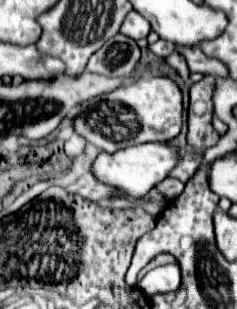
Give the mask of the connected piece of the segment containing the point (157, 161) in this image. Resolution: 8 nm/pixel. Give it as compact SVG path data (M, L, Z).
M149 142L143 146L131 146L131 148L123 148L115 154L107 154L101 152L95 162L93 162L93 174L99 182L113 186L117 190L123 190L127 194L131 194L131 198L141 198L143 194L147 194L147 190L151 190L153 186L157 186L159 182L163 182L167 178L167 174L179 164L179 150L167 142Z

